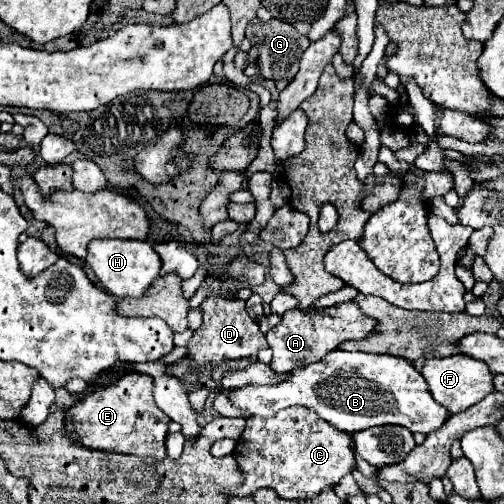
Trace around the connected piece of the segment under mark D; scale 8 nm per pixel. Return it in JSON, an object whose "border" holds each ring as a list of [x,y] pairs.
{"border":[[[209,296],[201,304],[203,308],[203,324],[189,340],[189,358],[195,366],[219,364],[221,360],[229,358],[247,358],[257,356],[259,348],[265,348],[265,334],[259,330],[259,324],[253,322],[245,310],[243,300],[227,300],[221,296]]]}

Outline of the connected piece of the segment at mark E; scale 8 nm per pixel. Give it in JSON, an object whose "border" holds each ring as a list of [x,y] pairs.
{"border":[[[127,374],[121,380],[99,386],[71,406],[65,414],[67,432],[71,438],[81,440],[87,448],[97,448],[105,452],[121,452],[135,456],[155,456],[157,460],[165,458],[165,436],[169,416],[157,408],[153,400],[153,380],[147,374]]]}

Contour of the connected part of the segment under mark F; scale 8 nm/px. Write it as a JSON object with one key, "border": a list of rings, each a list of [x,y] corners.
{"border":[[[465,354],[425,360],[425,366],[423,366],[421,374],[427,380],[429,392],[435,398],[435,402],[441,404],[443,408],[447,408],[451,414],[467,410],[469,406],[483,400],[483,396],[487,396],[487,394],[491,394],[495,390],[493,374],[487,368],[487,364],[483,364],[481,360],[475,360],[471,356],[465,356]]]}

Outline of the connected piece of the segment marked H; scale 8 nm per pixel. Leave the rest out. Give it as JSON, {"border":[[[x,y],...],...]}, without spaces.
{"border":[[[93,240],[89,244],[89,254],[85,262],[97,274],[101,286],[115,298],[141,298],[149,292],[155,278],[161,276],[161,260],[149,242],[137,240]]]}

